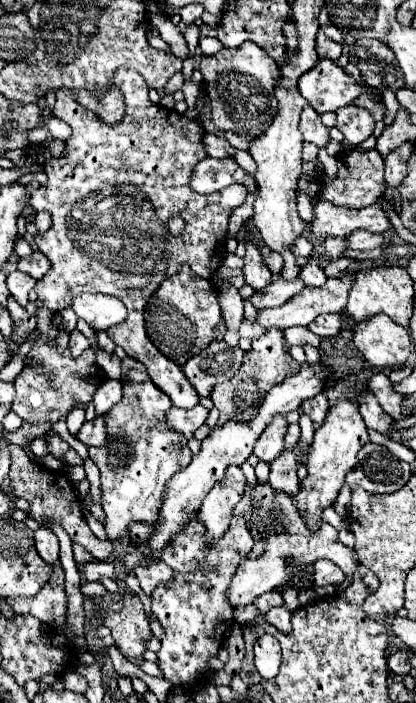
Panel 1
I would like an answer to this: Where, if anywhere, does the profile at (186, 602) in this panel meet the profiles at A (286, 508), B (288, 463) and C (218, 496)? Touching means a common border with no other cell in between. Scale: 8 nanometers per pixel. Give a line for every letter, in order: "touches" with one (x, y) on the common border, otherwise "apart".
A: touches (230, 582)
B: apart
C: touches (202, 532)

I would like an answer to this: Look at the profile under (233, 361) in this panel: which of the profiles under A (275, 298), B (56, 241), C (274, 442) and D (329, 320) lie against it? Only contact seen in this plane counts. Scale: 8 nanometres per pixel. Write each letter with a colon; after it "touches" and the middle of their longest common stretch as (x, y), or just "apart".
A: apart
B: touches (190, 382)
C: apart
D: apart

